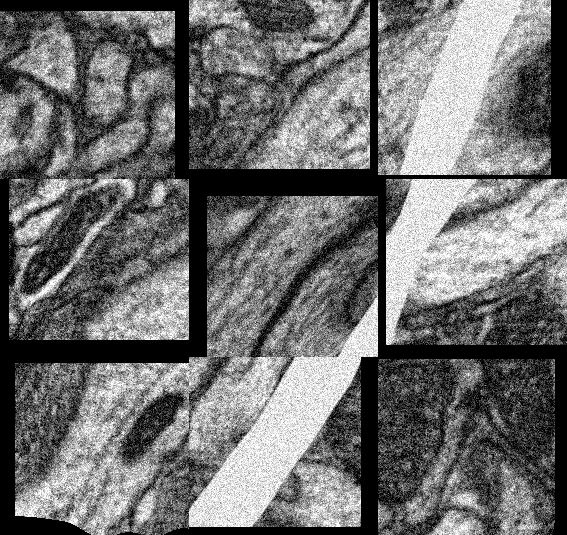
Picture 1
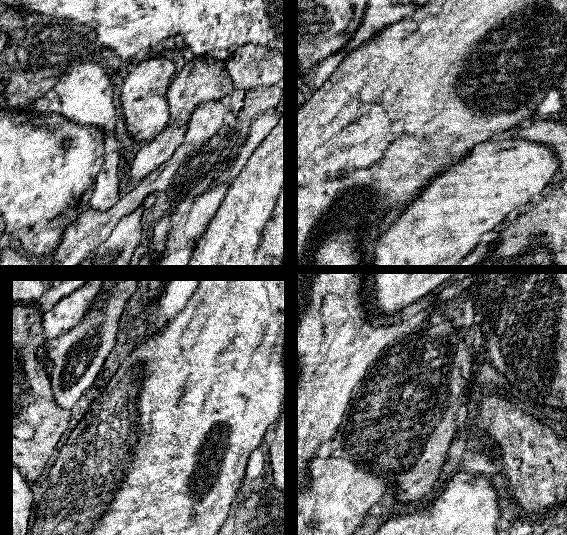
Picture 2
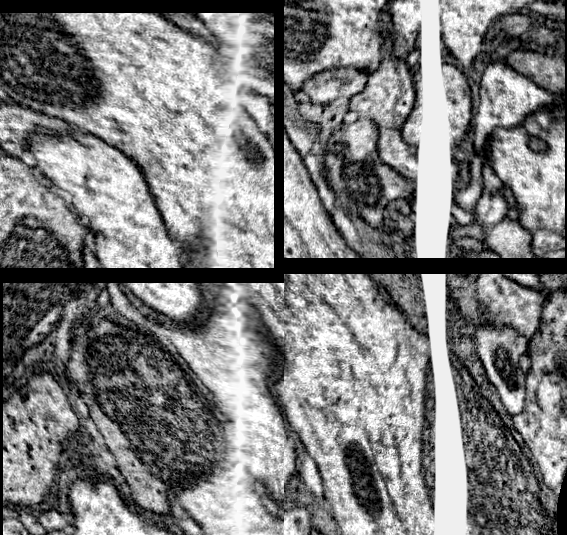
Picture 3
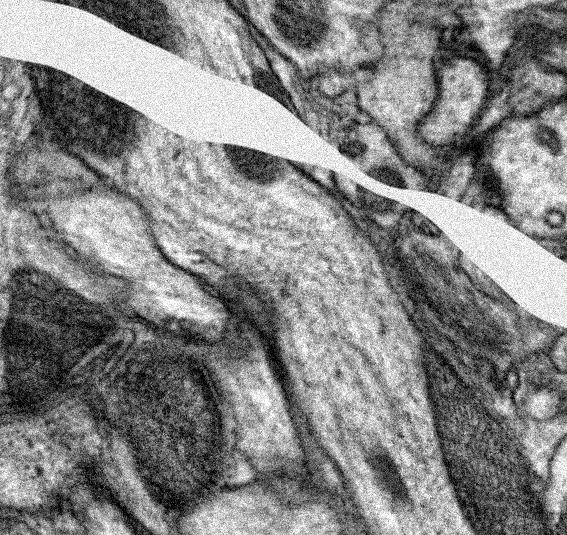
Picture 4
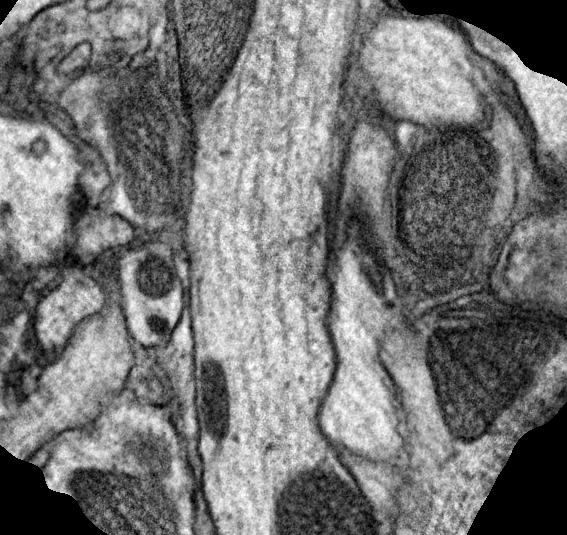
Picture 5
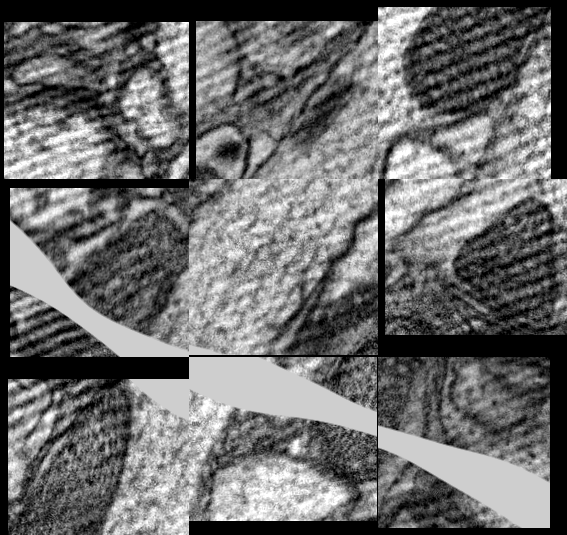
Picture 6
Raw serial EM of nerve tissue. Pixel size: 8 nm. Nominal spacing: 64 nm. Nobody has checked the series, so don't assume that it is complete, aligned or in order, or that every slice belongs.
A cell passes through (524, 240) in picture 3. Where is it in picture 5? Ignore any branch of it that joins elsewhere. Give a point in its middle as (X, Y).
(96, 179)

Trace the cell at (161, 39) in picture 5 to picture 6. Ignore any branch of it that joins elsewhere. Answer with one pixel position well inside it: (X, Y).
(36, 441)

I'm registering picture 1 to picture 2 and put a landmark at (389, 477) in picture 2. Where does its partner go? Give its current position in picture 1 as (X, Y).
(388, 505)

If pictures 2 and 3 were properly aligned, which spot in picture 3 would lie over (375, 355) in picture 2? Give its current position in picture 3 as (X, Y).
(175, 348)

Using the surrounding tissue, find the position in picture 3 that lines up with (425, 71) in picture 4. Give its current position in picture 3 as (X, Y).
(405, 75)

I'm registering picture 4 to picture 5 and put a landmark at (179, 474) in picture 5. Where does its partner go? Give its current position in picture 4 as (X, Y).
(266, 21)

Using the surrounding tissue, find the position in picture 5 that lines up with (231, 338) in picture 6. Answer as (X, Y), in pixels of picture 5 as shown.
(286, 149)

